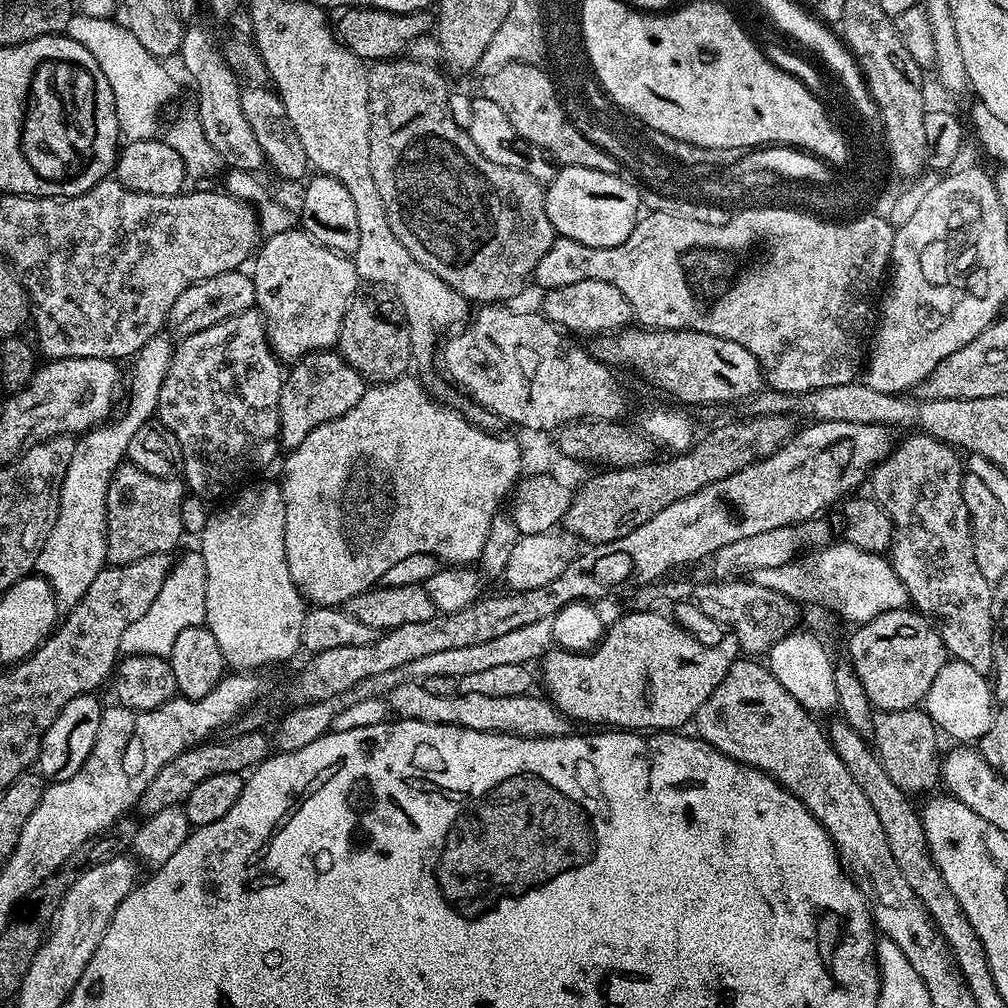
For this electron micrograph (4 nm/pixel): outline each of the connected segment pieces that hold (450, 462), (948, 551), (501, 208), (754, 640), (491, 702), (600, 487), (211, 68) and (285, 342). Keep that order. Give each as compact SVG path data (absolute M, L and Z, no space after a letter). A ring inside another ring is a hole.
M405 374L400 379L394 382L386 382L385 384L374 384L365 387L362 398L358 398L358 406L354 406L354 410L346 410L346 414L342 414L342 418L334 418L330 422L322 422L322 426L318 426L314 430L310 430L310 434L306 434L306 438L302 438L302 442L298 447L291 449L287 453L288 457L284 460L284 480L279 481L280 489L282 490L282 498L286 506L286 564L290 566L290 578L294 582L294 586L304 597L305 601L311 602L316 606L344 606L347 605L350 598L354 598L358 594L367 592L369 588L375 588L380 584L382 574L386 574L386 570L390 570L390 566L395 566L397 562L405 560L410 554L430 554L435 556L441 562L447 562L449 565L468 566L473 562L479 561L482 554L482 548L486 541L487 531L490 530L491 520L496 514L501 511L500 503L505 503L506 497L515 489L518 481L521 479L522 473L520 470L520 452L519 442L512 436L500 436L496 432L487 432L484 428L479 428L476 424L471 424L464 417L463 412L455 407L447 408L444 404L439 404L436 400L431 400L428 397L428 392L416 380L411 380L411 375Z
M915 434L916 436L908 436L904 441L897 443L895 447L893 447L892 451L889 453L887 457L883 461L881 461L876 467L872 468L870 472L870 484L872 482L872 492L871 495L874 497L877 504L880 505L881 508L884 509L885 512L888 513L889 516L892 517L892 527L894 529L894 535L892 538L892 547L890 549L890 559L892 562L892 569L898 574L900 581L906 586L908 590L908 595L910 597L911 603L915 605L917 609L921 613L924 614L933 614L932 612L937 612L938 615L944 616L944 628L941 627L939 629L940 636L944 639L944 644L948 648L948 655L953 660L961 660L962 662L966 662L966 666L974 666L974 670L978 670L979 672L988 674L991 673L994 669L994 650L996 649L996 617L994 615L994 588L989 580L986 578L982 578L982 570L978 570L978 558L974 558L974 546L976 545L976 540L972 536L972 523L970 522L970 514L966 510L966 501L962 498L962 482L964 481L964 477L966 475L965 465L962 463L962 460L959 460L957 449L953 448L950 444L943 444L941 440L935 440L932 436L926 436L923 434Z
M411 58L394 60L378 60L368 68L368 109L370 110L370 174L374 174L374 186L378 186L378 198L382 198L382 206L386 210L386 218L390 230L394 230L394 238L410 250L410 254L430 274L438 274L446 286L458 290L469 302L477 305L494 304L497 302L512 302L512 299L527 286L528 280L533 279L538 262L542 262L542 254L550 250L552 243L557 240L558 233L550 222L550 214L546 214L545 185L539 184L530 174L522 174L522 170L514 170L510 166L498 166L498 162L490 162L478 151L478 146L470 138L468 129L460 128L454 118L450 118L448 94L450 85L444 81L436 64L427 64Z
M733 578L727 582L699 582L691 588L688 584L666 584L655 582L637 587L635 607L648 610L660 599L664 600L692 600L712 620L720 624L729 624L731 635L736 637L741 649L748 654L766 654L782 637L788 635L797 627L797 601L786 598L769 588L763 588L752 583L748 578Z
M420 682L399 684L391 689L390 708L401 720L417 720L427 724L453 724L466 730L501 732L511 736L566 736L570 732L570 721L563 712L553 706L551 700L537 694L457 694L443 696L430 694Z
M753 415L751 419L736 420L733 424L714 429L709 436L701 435L687 451L673 455L673 460L665 464L636 462L627 468L611 467L609 470L600 470L597 476L589 475L575 489L562 521L563 531L575 536L577 541L584 543L585 540L588 546L612 544L650 521L671 503L702 490L708 483L728 478L751 463L764 460L794 435L791 415Z
M189 23L184 30L182 46L178 53L179 59L182 58L182 64L185 70L192 75L192 78L197 86L198 92L196 98L198 100L198 109L196 115L199 118L203 133L206 134L207 141L210 142L215 152L219 154L221 161L244 174L252 174L258 172L258 169L265 165L264 154L254 136L254 132L250 127L250 123L242 114L240 106L240 98L242 86L237 82L239 77L228 65L223 53L216 48L209 32L200 24Z
M296 226L267 237L255 253L254 264L255 260L256 269L250 272L256 295L255 307L259 315L264 317L268 343L277 357L284 362L295 362L314 352L335 349L340 343L340 331L348 304L358 291L355 263L347 255L322 246L314 237Z

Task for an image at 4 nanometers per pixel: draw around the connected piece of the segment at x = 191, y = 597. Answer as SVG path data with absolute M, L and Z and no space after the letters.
M198 550L185 554L181 560L177 559L168 573L166 582L162 582L162 590L158 590L158 598L138 622L130 622L120 639L120 650L125 657L151 656L171 657L174 650L174 640L182 630L190 626L204 624L206 614L206 562Z

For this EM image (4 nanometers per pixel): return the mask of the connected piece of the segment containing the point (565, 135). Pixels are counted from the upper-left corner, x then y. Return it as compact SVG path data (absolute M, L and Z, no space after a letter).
M507 64L479 82L479 91L506 113L510 126L514 126L514 130L518 130L526 142L547 152L557 165L586 166L590 170L603 172L617 171L618 162L612 155L590 142L577 130L574 122L555 116L553 109L559 104L558 91L553 77L545 69L530 64Z

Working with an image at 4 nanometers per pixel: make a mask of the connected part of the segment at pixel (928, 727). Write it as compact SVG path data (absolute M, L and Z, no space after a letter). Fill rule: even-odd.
M917 706L906 710L894 710L893 712L876 712L874 715L874 751L878 755L886 774L894 784L901 788L904 793L933 791L935 784L939 785L942 780L942 756L936 753L936 736L938 729L936 724L929 718L923 707Z

